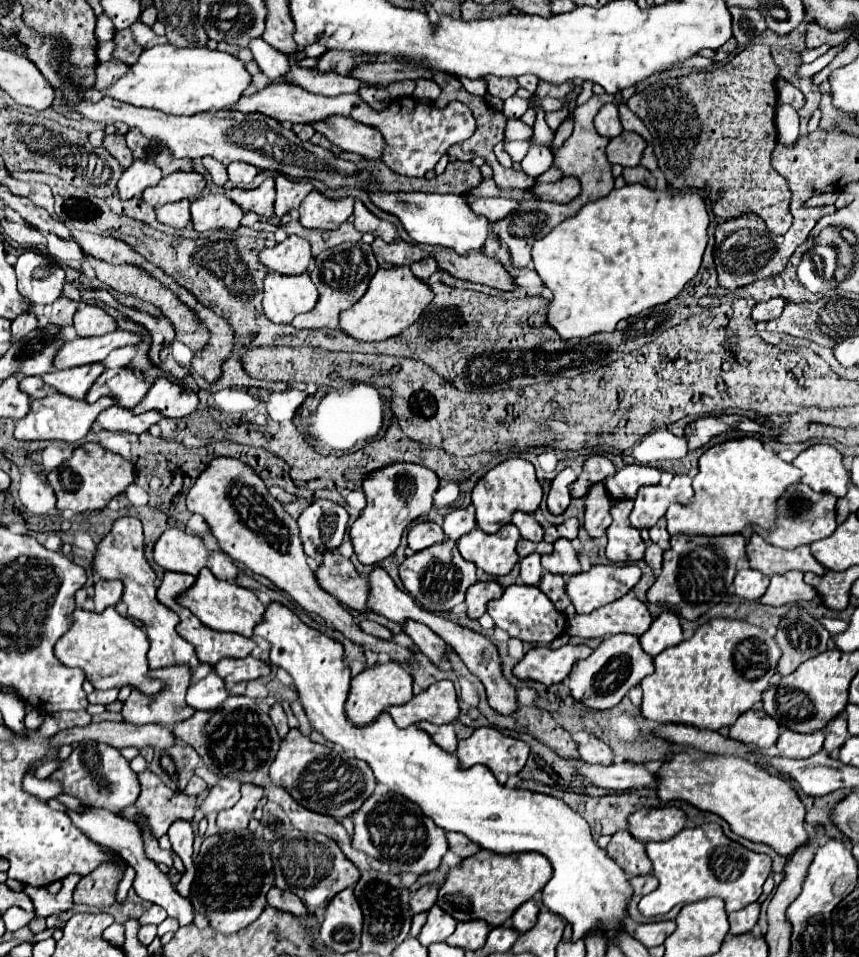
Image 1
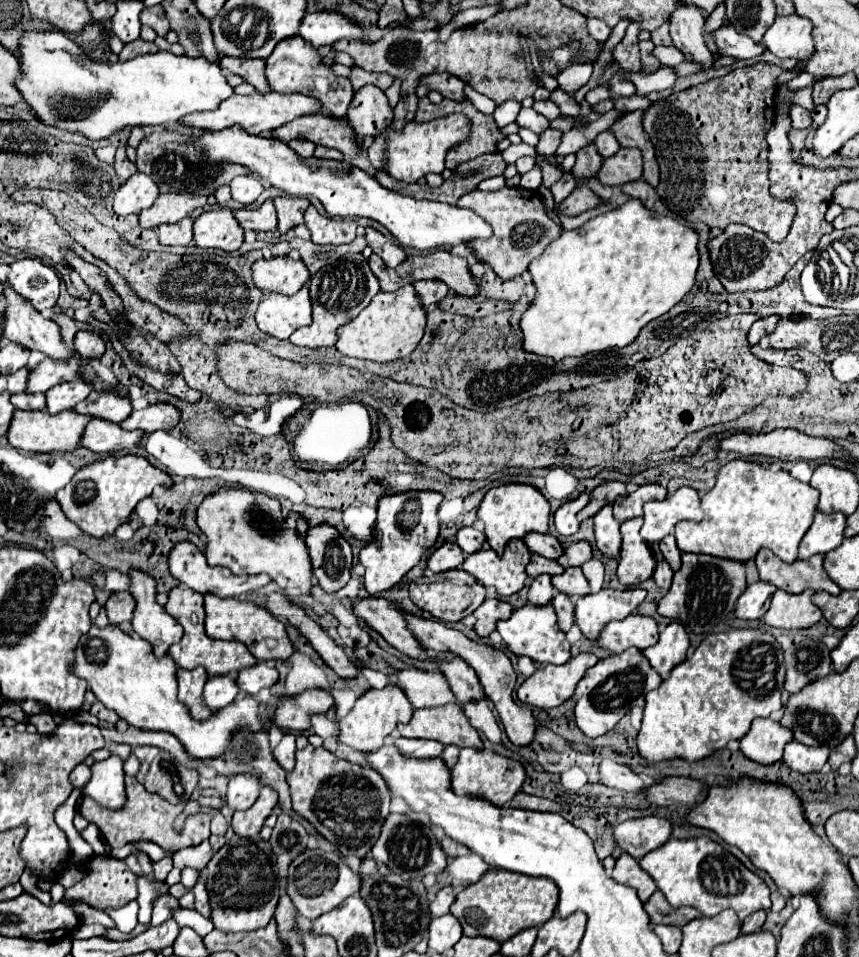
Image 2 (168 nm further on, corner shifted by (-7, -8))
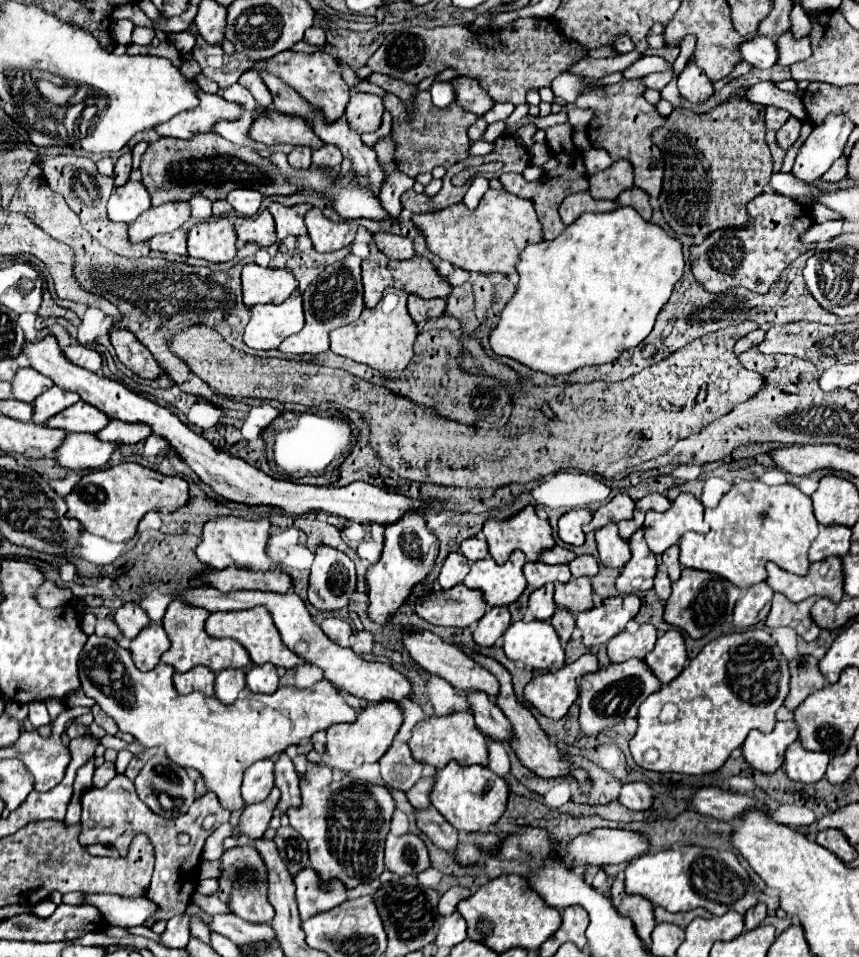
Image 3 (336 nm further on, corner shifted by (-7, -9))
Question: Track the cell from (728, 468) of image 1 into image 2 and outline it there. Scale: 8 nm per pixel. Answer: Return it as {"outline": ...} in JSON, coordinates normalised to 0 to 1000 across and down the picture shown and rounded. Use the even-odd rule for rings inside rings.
{"outline":[[[857,480],[838,490],[834,509],[817,519],[820,542],[815,546],[792,544],[785,559],[794,578],[868,588],[885,574],[896,574],[910,586],[924,588],[929,584],[929,569],[945,549],[950,528],[952,515],[941,505],[924,501],[915,492],[899,494],[882,484]]]}

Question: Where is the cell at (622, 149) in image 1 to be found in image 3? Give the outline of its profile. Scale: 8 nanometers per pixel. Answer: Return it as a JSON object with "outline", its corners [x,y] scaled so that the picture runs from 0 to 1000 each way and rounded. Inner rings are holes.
{"outline":[[[719,167],[705,178],[687,184],[687,203],[696,209],[717,209],[719,203],[738,194],[738,173],[731,167]]]}

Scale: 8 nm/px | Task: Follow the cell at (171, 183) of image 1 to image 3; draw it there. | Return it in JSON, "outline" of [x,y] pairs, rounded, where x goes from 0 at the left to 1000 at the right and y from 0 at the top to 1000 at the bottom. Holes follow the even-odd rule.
{"outline":[[[191,211],[182,217],[175,217],[172,222],[163,224],[151,234],[151,251],[154,253],[168,253],[175,251],[182,245],[203,242],[207,240],[219,228],[224,226],[224,217],[219,211]]]}

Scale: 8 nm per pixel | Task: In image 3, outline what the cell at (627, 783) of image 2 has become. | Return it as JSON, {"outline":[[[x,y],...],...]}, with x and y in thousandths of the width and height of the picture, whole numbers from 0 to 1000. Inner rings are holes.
{"outline":[[[729,817],[724,819],[719,838],[733,846],[754,846],[759,842],[759,825],[752,817]]]}

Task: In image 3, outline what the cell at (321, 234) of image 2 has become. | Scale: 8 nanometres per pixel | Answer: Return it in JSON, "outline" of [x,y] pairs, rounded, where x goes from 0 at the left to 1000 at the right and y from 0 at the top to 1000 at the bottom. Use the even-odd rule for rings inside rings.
{"outline":[[[363,217],[354,226],[359,245],[370,263],[389,263],[400,257],[407,257],[414,247],[414,232],[386,232],[373,217]]]}

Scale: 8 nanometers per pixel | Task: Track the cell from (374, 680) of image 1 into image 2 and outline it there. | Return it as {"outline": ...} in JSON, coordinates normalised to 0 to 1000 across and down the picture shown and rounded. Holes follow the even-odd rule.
{"outline":[[[447,718],[447,720],[431,720],[426,722],[410,743],[393,753],[393,774],[417,787],[435,787],[447,778],[447,772],[461,762],[463,755],[475,755],[482,741],[473,730],[470,722],[463,718]]]}

